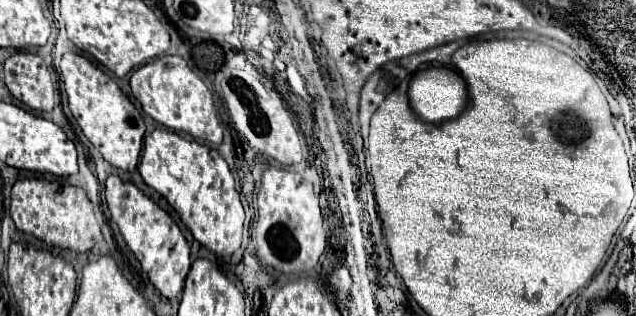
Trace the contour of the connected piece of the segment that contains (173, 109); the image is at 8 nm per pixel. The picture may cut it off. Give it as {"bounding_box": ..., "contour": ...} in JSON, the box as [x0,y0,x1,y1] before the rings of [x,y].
{"bounding_box":[131,54,223,144],"contour":[[[167,54],[137,68],[131,76],[131,92],[139,100],[145,114],[149,114],[155,122],[173,128],[175,132],[187,132],[199,140],[221,144],[223,128],[217,118],[213,94],[181,56]]]}

